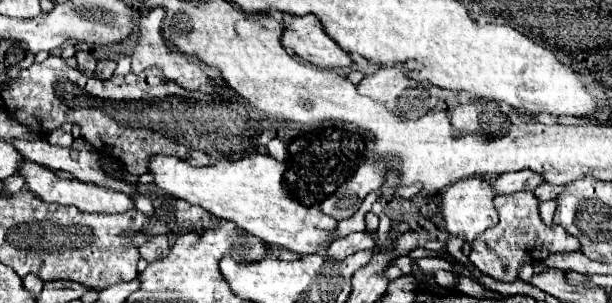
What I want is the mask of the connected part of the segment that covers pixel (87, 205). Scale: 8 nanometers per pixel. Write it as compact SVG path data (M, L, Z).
M24 161L18 167L16 175L24 177L28 191L34 193L36 197L40 197L46 203L74 205L74 207L78 207L80 211L86 211L86 213L106 213L106 215L124 213L124 211L134 207L134 201L124 193L118 193L118 191L112 191L112 189L104 189L104 187L96 187L96 185L86 185L86 183L82 183L78 179L60 179L52 169L46 169L44 165L34 165L32 161Z

